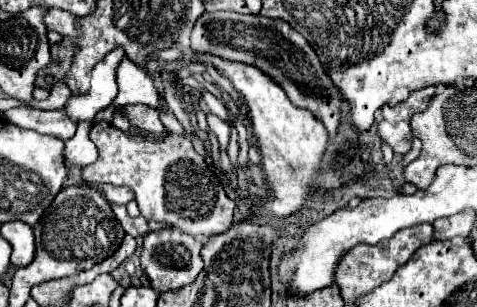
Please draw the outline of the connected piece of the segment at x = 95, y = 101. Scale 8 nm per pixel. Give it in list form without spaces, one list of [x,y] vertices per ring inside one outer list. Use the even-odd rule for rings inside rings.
[[[122,47],[110,51],[96,67],[92,69],[92,83],[86,95],[72,95],[66,105],[66,113],[74,123],[92,121],[98,111],[112,105],[116,97],[116,71],[124,57]]]

